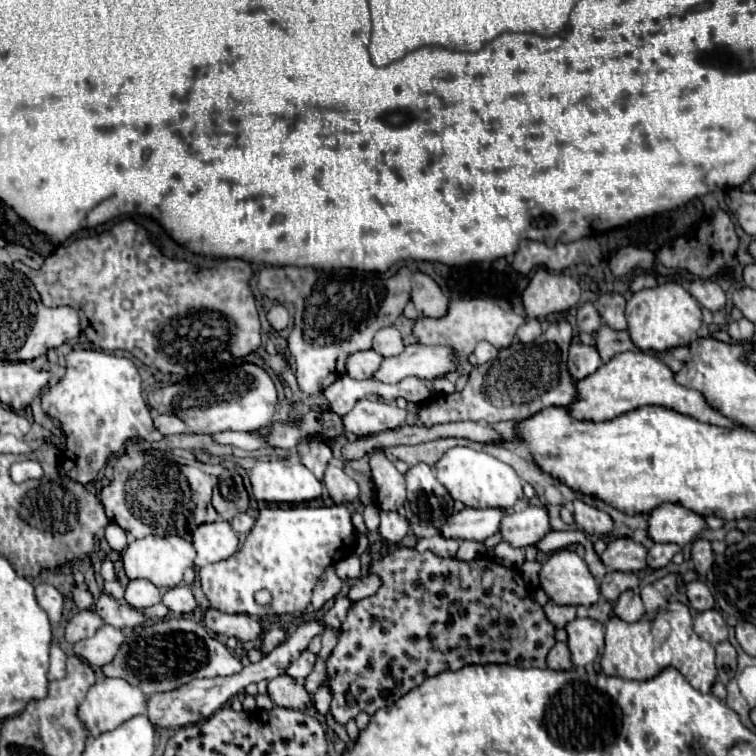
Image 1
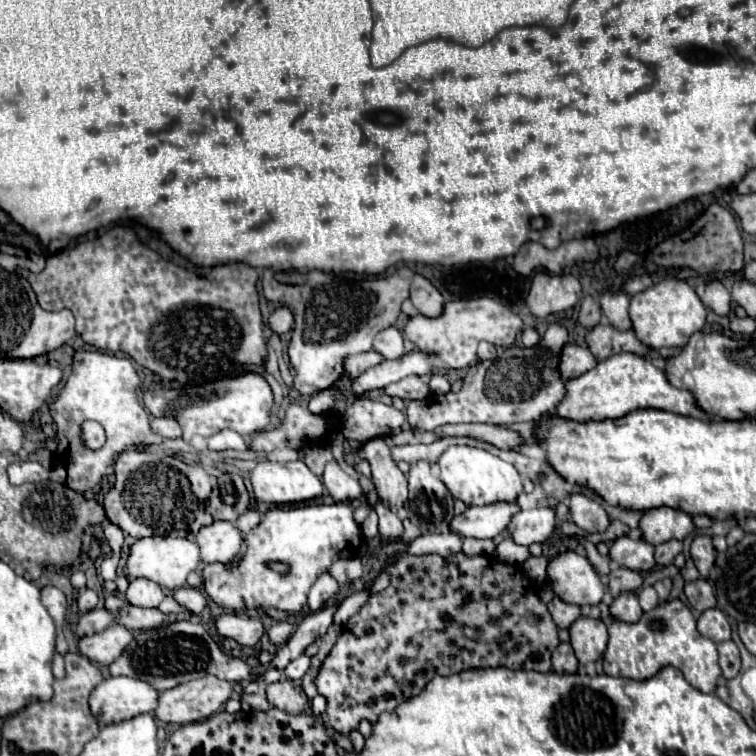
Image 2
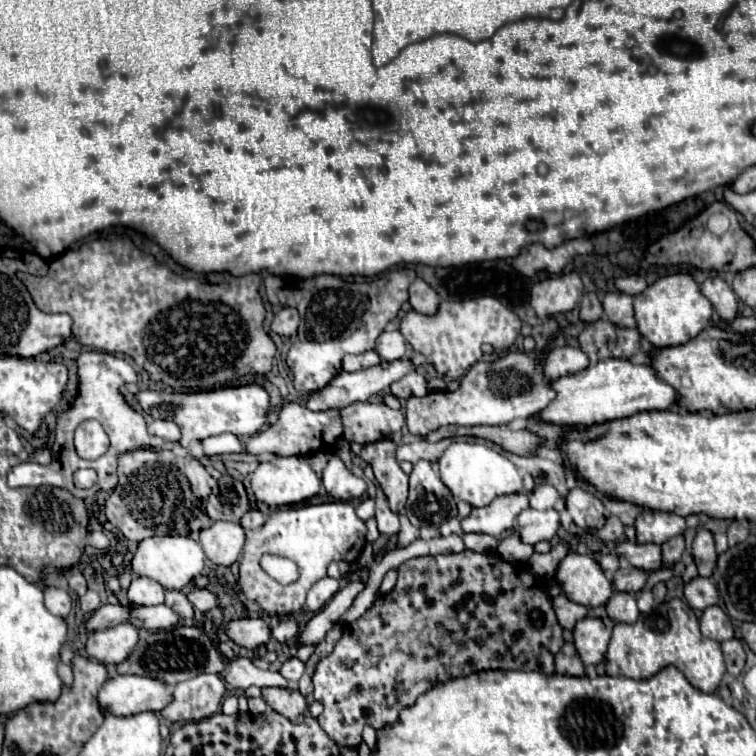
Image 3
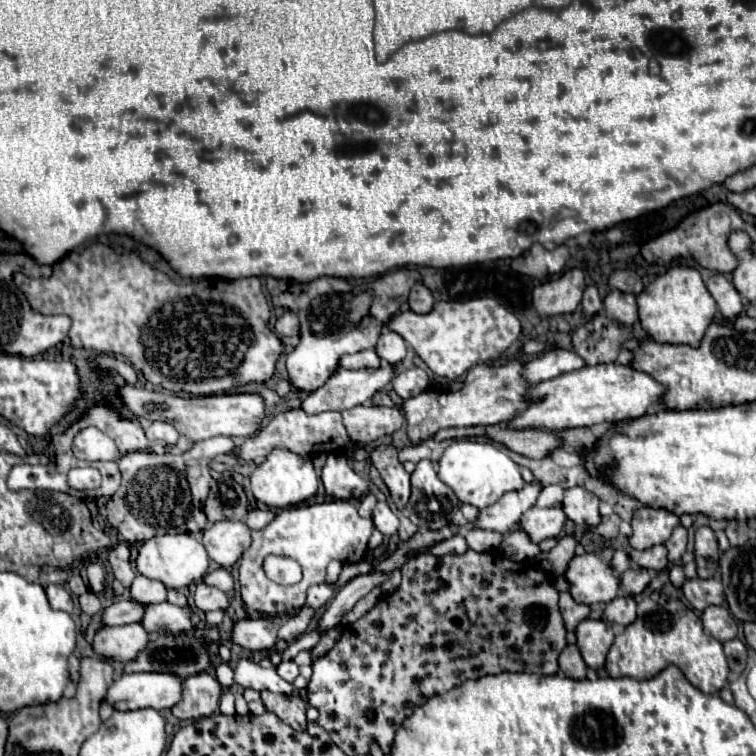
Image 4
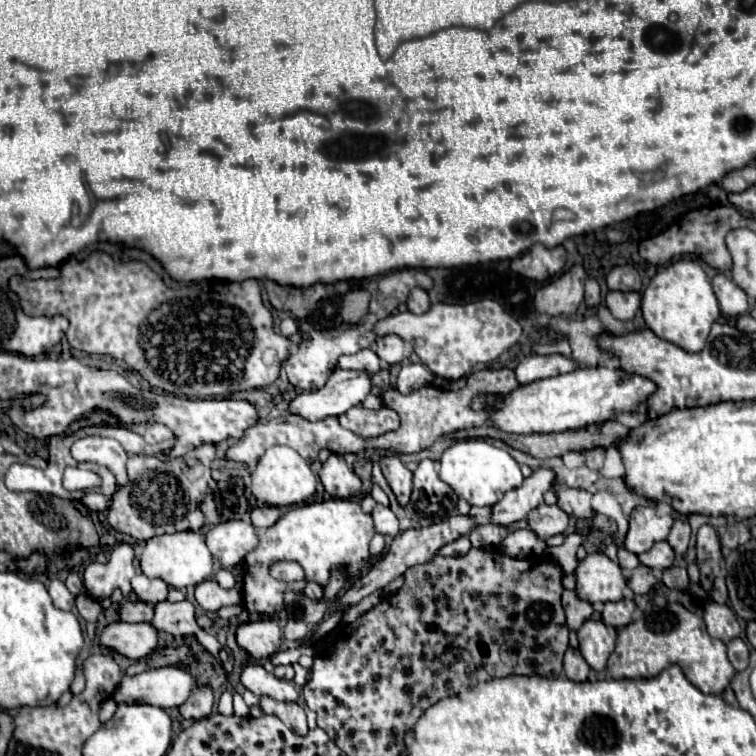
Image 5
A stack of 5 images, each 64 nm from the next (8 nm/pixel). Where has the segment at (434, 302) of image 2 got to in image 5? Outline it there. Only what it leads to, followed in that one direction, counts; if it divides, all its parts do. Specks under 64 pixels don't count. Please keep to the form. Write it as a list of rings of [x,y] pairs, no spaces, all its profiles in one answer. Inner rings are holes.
[[[414,288],[408,296],[408,302],[406,302],[408,310],[412,314],[424,314],[428,308],[430,308],[430,300],[428,300],[428,292],[422,290],[422,288]]]

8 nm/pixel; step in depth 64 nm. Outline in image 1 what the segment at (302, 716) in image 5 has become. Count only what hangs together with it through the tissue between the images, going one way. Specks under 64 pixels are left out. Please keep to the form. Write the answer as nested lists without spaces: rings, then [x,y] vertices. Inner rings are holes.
[[[286,674],[268,682],[268,696],[276,706],[290,710],[306,710],[312,706],[312,698],[304,686]]]

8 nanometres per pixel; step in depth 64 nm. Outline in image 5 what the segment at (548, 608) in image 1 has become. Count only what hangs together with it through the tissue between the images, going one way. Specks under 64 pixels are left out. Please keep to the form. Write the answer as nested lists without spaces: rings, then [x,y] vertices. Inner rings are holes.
[[[564,590],[562,594],[562,604],[564,604],[564,612],[566,612],[566,624],[570,630],[578,630],[594,612],[592,604],[586,600],[580,600],[576,590]]]

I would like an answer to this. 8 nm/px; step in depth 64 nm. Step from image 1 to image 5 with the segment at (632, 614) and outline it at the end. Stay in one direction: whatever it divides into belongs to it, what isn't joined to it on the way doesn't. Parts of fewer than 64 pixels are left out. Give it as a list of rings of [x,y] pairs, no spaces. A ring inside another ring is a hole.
[[[620,600],[620,602],[606,602],[602,610],[602,622],[614,628],[622,628],[632,622],[632,614],[636,610],[636,604],[632,600]]]

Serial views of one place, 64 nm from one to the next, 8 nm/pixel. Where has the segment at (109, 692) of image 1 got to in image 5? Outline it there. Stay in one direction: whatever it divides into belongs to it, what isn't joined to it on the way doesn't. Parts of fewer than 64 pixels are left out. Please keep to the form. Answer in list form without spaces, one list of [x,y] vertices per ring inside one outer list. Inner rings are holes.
[[[162,666],[146,670],[134,678],[124,676],[120,688],[116,688],[116,696],[112,698],[118,704],[138,702],[158,708],[176,708],[182,706],[200,686],[200,680],[186,668]]]

